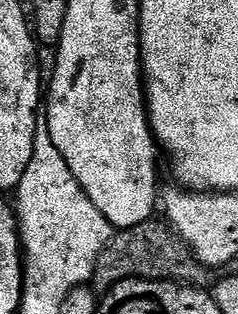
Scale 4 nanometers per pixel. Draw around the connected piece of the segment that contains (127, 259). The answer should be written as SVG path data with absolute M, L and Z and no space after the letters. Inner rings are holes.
M152 218L137 226L116 231L105 245L103 253L95 259L93 288L96 293L106 293L123 280L169 280L189 288L210 289L216 283L216 269L207 267L191 253L191 248L166 223Z

